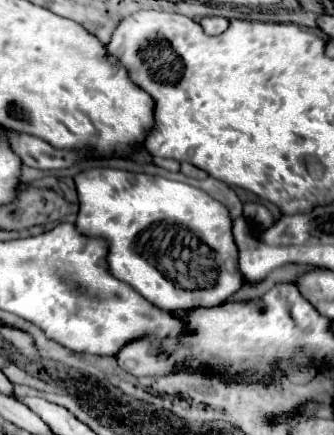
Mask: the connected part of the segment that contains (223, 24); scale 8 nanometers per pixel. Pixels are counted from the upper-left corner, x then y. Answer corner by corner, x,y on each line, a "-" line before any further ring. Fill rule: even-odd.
203,17
201,27
207,35
221,35
229,27
229,21
223,17

